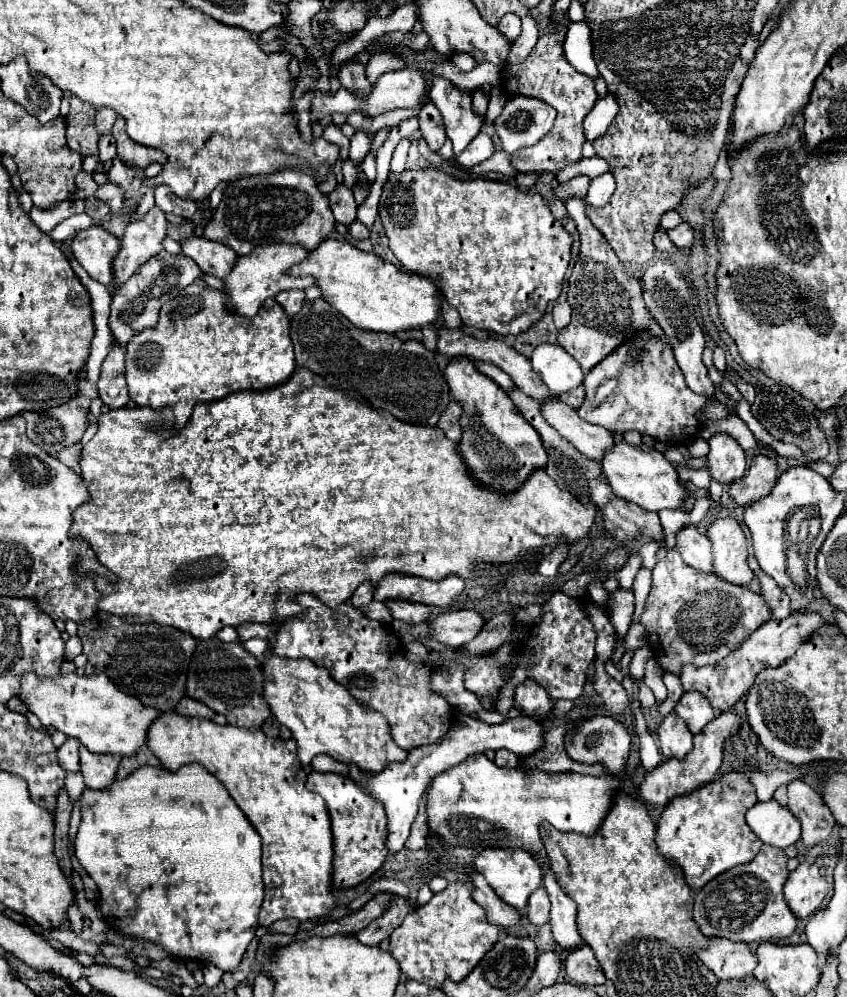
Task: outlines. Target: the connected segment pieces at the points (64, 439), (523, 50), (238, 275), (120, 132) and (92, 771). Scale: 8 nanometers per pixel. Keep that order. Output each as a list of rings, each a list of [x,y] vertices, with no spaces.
[[[81,379],[79,381],[79,395],[75,399],[71,399],[69,403],[61,405],[61,407],[55,407],[55,409],[49,409],[45,413],[23,413],[25,421],[27,421],[27,437],[39,445],[43,451],[47,451],[49,455],[55,455],[59,453],[61,449],[65,447],[71,447],[73,443],[79,443],[89,421],[87,421],[87,415],[89,415],[89,405],[91,401],[99,399],[99,391],[97,391],[97,385],[87,381],[87,379]]]
[[[531,15],[523,17],[521,21],[523,21],[521,35],[515,39],[513,49],[511,49],[509,57],[507,57],[507,61],[509,61],[509,63],[515,63],[515,65],[521,63],[521,61],[525,61],[525,57],[531,53],[531,49],[533,49],[535,43],[537,43],[537,21],[535,21]]]
[[[259,245],[249,255],[239,257],[231,275],[225,277],[225,287],[229,295],[229,305],[235,309],[235,313],[243,317],[253,317],[265,299],[275,297],[281,291],[287,289],[307,289],[315,283],[313,277],[291,277],[287,275],[287,269],[291,269],[295,263],[303,261],[307,257],[307,249],[301,245]]]
[[[123,119],[115,121],[111,133],[113,133],[115,141],[117,141],[117,155],[125,163],[131,163],[131,165],[141,167],[141,169],[145,169],[151,163],[165,165],[165,161],[167,161],[165,153],[159,153],[159,149],[151,149],[151,147],[145,147],[145,145],[139,145],[139,143],[135,143],[135,141],[131,141],[127,137],[127,133],[125,133],[125,121]]]
[[[79,749],[81,755],[81,773],[89,789],[105,789],[113,783],[121,757],[119,755],[99,755],[87,749]]]

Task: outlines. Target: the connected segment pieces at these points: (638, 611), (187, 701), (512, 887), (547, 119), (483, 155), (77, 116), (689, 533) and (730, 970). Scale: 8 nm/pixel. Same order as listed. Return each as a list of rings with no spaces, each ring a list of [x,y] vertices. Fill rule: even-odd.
[[[639,569],[637,577],[635,577],[635,583],[633,583],[635,611],[633,611],[633,617],[631,617],[631,625],[639,623],[639,619],[641,619],[643,607],[645,607],[645,599],[647,599],[647,595],[649,595],[649,589],[651,589],[651,571]]]
[[[187,695],[179,701],[175,711],[179,715],[183,715],[183,717],[203,717],[203,719],[213,719],[215,717],[215,711],[207,709],[207,705],[199,703],[199,701],[195,701],[195,699],[187,697]]]
[[[487,849],[487,851],[481,851],[475,857],[473,867],[477,873],[481,873],[487,879],[487,883],[497,893],[497,897],[503,899],[507,905],[515,907],[517,911],[527,907],[529,895],[535,889],[539,889],[541,881],[543,881],[541,865],[523,849]]]
[[[509,95],[503,113],[495,121],[501,147],[507,153],[515,153],[523,147],[541,141],[553,127],[555,109],[539,99]]]
[[[477,133],[477,137],[467,145],[467,149],[457,155],[457,161],[463,165],[463,167],[473,167],[485,159],[489,159],[493,155],[495,147],[493,147],[493,141],[487,133]]]
[[[71,97],[71,109],[65,117],[67,123],[67,145],[73,151],[79,151],[81,155],[93,155],[97,153],[97,127],[95,127],[95,113],[97,109],[91,109],[85,101],[79,101],[79,97]]]
[[[685,525],[675,535],[677,547],[683,561],[703,573],[713,573],[711,567],[711,543],[709,539],[697,531],[693,525]]]
[[[711,937],[709,947],[699,951],[699,959],[719,979],[743,979],[757,965],[757,957],[749,951],[747,943],[735,943],[723,937]]]

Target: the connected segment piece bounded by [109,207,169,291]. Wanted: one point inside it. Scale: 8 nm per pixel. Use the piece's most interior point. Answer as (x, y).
(144, 238)

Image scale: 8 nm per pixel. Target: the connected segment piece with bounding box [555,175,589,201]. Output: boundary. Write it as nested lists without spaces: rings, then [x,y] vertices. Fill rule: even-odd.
[[[579,175],[579,177],[575,177],[575,179],[571,179],[571,181],[567,181],[567,183],[561,183],[557,189],[555,189],[555,195],[563,201],[565,197],[569,197],[569,195],[579,195],[581,197],[581,193],[587,193],[587,187],[589,187],[589,179],[585,177],[585,175]]]

